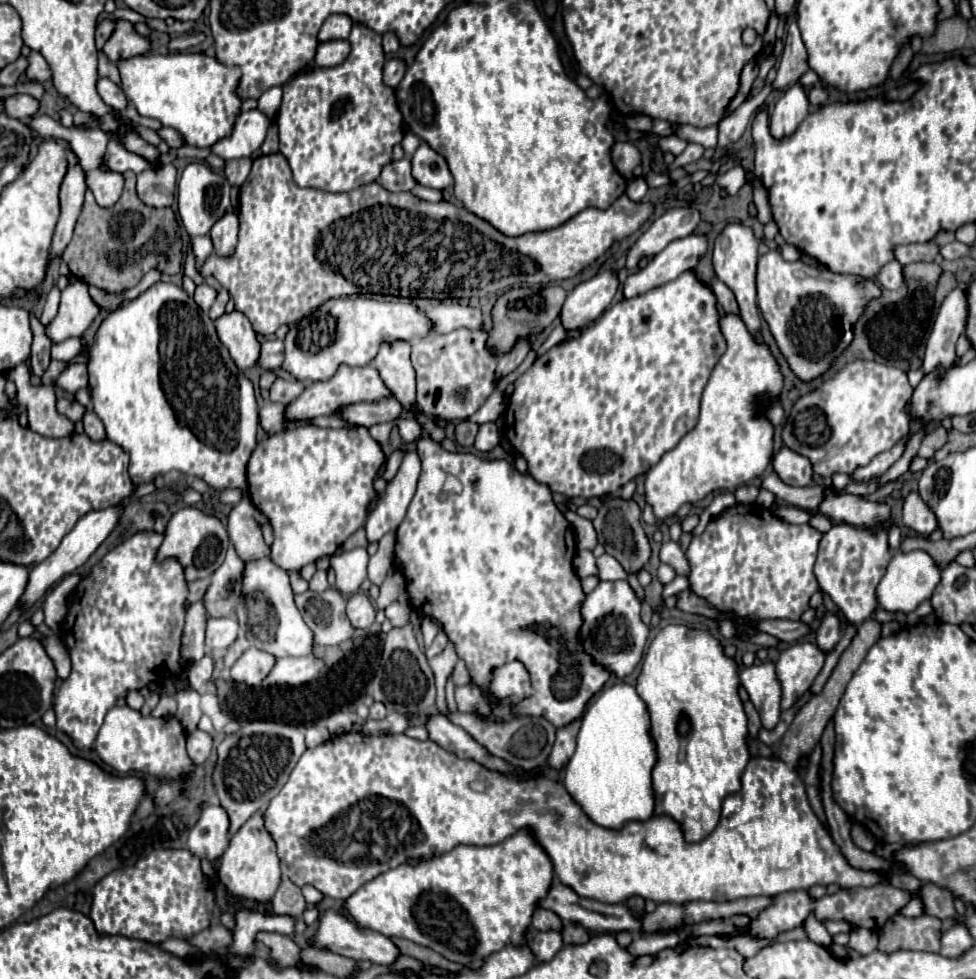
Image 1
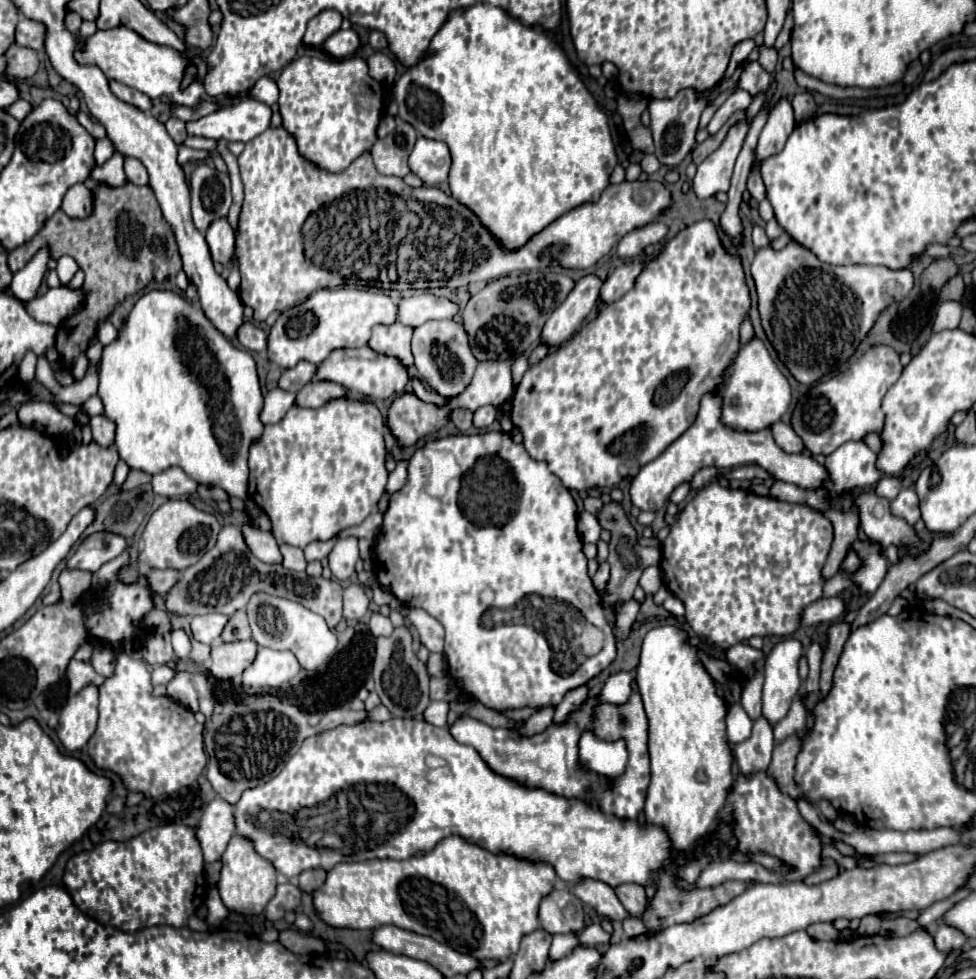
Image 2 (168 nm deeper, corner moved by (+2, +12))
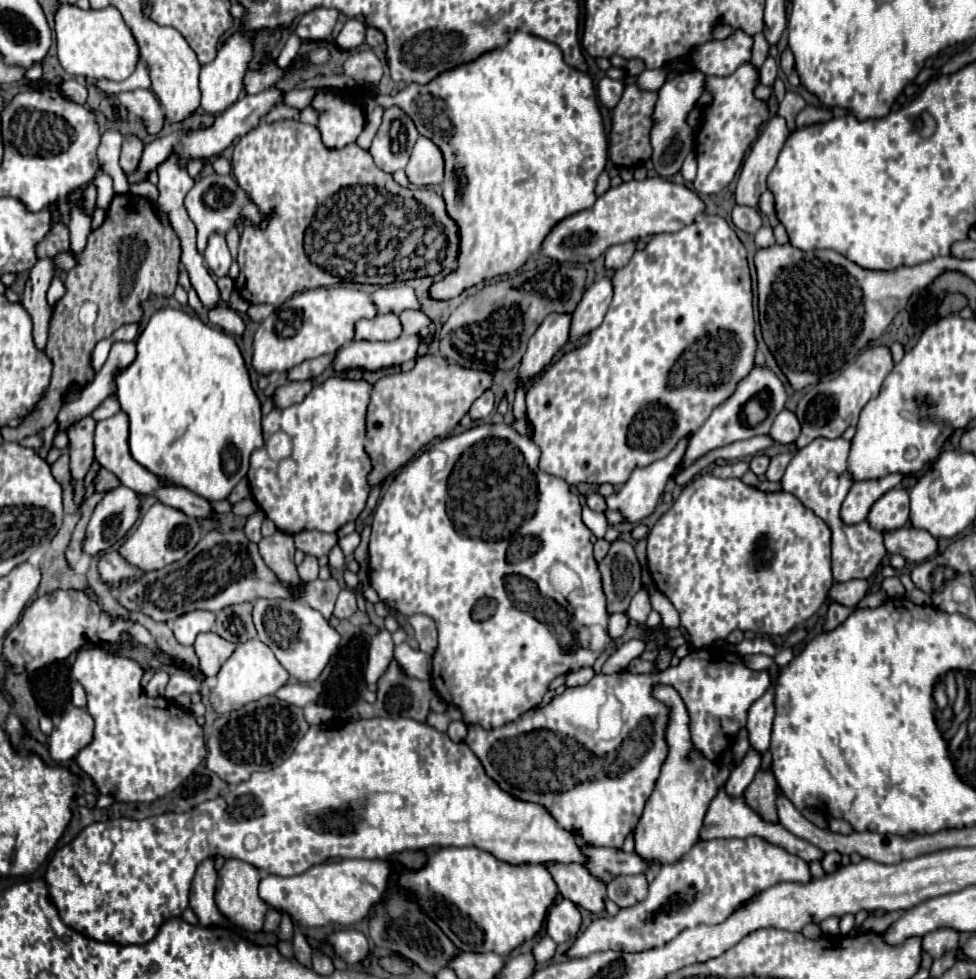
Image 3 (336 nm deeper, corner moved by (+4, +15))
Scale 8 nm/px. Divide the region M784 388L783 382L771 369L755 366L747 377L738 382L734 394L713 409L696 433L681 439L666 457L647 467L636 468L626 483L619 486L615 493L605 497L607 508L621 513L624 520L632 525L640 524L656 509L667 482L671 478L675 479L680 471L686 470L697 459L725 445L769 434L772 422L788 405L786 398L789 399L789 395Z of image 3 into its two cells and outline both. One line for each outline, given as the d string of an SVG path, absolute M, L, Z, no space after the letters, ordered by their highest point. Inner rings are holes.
M755 366L749 375L738 382L738 387L731 394L727 401L715 407L708 419L702 423L700 429L687 438L686 452L682 456L682 461L672 474L672 478L680 471L686 470L693 465L697 459L704 457L712 450L722 448L734 442L750 439L757 435L767 435L772 428L772 422L781 413L788 403L787 391L784 389L783 382L775 375L771 369Z
M687 438L681 439L676 444L676 448L671 451L666 457L650 463L647 467L636 468L633 471L630 478L622 486L619 486L610 496L605 497L607 508L611 511L618 511L624 517L624 520L632 525L637 525L642 522L643 519L651 515L656 509L656 506L661 501L663 492L665 491L665 485L672 478L672 474L680 461L682 456L686 452Z

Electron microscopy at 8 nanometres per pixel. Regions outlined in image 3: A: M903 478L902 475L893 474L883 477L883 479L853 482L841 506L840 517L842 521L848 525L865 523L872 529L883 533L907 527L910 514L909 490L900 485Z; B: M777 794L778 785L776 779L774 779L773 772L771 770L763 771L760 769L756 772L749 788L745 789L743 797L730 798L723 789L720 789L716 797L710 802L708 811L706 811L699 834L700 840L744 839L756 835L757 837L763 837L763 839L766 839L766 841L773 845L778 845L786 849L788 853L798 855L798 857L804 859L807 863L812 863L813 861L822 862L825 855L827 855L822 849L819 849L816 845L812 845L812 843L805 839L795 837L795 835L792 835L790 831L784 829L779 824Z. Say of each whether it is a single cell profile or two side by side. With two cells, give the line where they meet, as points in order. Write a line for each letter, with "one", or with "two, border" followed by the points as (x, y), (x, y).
A: two, border (899, 485), (886, 490), (869, 507), (865, 516), (865, 522)
B: two, border (743, 797), (743, 800), (762, 819), (778, 823)

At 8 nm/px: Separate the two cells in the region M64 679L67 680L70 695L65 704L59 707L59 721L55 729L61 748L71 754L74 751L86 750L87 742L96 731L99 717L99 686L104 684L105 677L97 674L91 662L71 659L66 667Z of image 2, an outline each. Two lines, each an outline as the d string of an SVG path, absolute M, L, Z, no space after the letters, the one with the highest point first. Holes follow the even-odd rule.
M71 659L68 663L64 679L67 680L71 695L76 694L81 688L85 688L90 684L99 687L105 681L104 676L100 676L95 672L90 661L84 662L76 659Z
M90 684L85 688L81 688L76 694L70 694L65 701L65 704L59 707L59 721L55 732L58 739L60 739L62 750L71 754L76 750L86 750L88 740L96 731L99 717L99 687Z

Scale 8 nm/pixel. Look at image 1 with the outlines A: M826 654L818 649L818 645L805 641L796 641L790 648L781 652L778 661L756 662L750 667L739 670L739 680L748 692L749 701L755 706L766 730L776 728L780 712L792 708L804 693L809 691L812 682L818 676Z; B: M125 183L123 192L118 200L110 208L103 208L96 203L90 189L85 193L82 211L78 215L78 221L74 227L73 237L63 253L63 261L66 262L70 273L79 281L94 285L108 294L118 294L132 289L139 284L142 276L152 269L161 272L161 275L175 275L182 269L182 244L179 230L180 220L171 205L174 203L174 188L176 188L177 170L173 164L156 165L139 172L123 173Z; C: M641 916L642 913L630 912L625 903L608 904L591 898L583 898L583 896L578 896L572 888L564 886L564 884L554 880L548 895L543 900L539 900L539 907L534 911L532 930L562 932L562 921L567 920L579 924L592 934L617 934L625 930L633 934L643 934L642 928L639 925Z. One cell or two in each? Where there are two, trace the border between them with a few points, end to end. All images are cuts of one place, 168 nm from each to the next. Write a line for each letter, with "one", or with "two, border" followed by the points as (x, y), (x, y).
A: two, border (775, 662), (774, 670), (775, 678), (780, 688), (779, 706), (781, 710)
B: two, border (137, 175), (136, 193), (145, 203), (154, 207), (170, 207)
C: two, border (539, 907), (552, 909), (563, 919)

